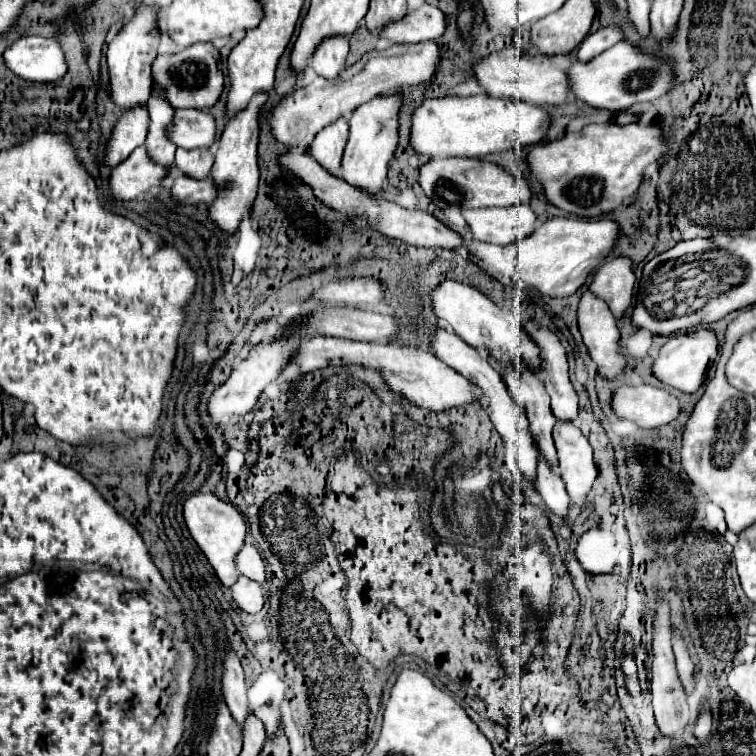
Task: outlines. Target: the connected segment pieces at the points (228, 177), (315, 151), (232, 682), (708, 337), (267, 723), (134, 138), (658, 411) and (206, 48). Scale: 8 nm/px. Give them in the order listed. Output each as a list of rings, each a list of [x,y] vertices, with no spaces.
[[[259,92],[251,102],[239,110],[235,116],[231,116],[225,124],[225,130],[219,140],[219,150],[215,154],[215,164],[211,170],[211,178],[219,184],[225,186],[229,184],[227,190],[219,194],[219,198],[211,204],[209,216],[213,222],[217,222],[223,230],[235,232],[241,224],[243,212],[251,208],[251,202],[257,194],[257,182],[259,182],[259,166],[257,166],[257,146],[259,146],[259,116],[263,106],[267,104],[269,94]]]
[[[339,118],[331,126],[319,130],[319,134],[313,140],[313,146],[309,148],[309,154],[331,174],[337,174],[337,168],[341,164],[343,150],[347,144],[347,130],[349,130],[347,120]]]
[[[227,650],[225,656],[225,674],[223,674],[223,696],[229,706],[231,716],[237,720],[239,726],[247,720],[247,714],[251,714],[251,706],[247,700],[247,686],[243,668],[239,664],[237,656],[231,656],[231,650]]]
[[[699,328],[695,332],[675,334],[669,338],[669,342],[661,348],[659,358],[653,362],[653,374],[667,386],[677,388],[681,392],[693,394],[697,392],[705,382],[705,372],[709,370],[709,364],[715,362],[719,350],[719,340],[713,330]]]
[[[267,704],[257,710],[257,718],[263,722],[267,736],[275,736],[279,732],[279,728],[281,728],[281,722],[283,722],[281,710],[273,708],[273,706],[267,706]]]
[[[133,106],[131,110],[127,110],[127,114],[117,122],[113,130],[105,162],[109,166],[117,166],[119,162],[123,162],[137,146],[145,142],[147,130],[149,130],[147,106]]]
[[[619,386],[613,394],[613,410],[641,428],[661,428],[679,416],[679,400],[665,388]]]
[[[213,42],[193,44],[177,54],[161,54],[153,62],[153,84],[165,90],[173,108],[211,108],[219,100],[225,86],[221,54]]]

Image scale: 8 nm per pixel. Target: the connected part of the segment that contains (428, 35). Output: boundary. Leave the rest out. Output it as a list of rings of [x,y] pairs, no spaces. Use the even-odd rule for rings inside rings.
[[[421,4],[417,10],[407,12],[405,18],[389,24],[387,30],[381,30],[379,36],[395,44],[415,44],[437,40],[443,36],[443,32],[445,32],[445,14],[437,6]]]

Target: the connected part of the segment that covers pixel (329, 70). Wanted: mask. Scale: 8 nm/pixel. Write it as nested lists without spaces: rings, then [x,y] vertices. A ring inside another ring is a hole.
[[[331,36],[325,38],[317,48],[311,58],[311,68],[325,78],[335,78],[347,58],[349,52],[349,38],[347,36]]]

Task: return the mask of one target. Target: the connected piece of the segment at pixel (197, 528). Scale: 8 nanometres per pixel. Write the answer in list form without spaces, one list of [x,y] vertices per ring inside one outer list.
[[[195,494],[187,498],[183,506],[185,524],[193,536],[193,540],[199,544],[199,548],[205,552],[209,564],[213,566],[215,574],[219,576],[223,586],[233,586],[239,578],[239,570],[235,566],[235,556],[245,544],[245,520],[239,514],[239,510],[231,502],[219,500],[215,494]]]

